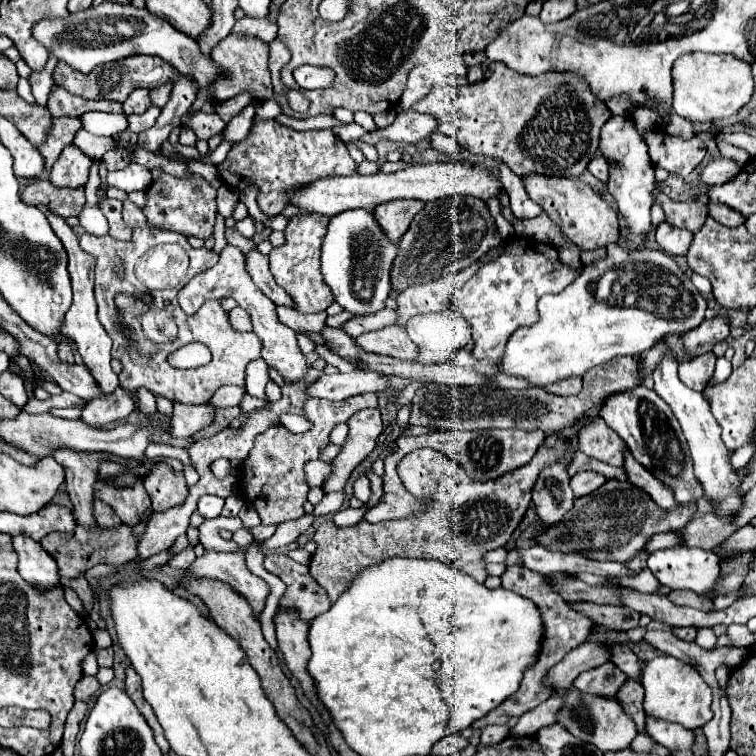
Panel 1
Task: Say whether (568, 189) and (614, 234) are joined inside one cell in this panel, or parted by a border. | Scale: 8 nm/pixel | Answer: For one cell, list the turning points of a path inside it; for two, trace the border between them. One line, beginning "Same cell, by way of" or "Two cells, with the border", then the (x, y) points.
Same cell, by way of (591, 214)

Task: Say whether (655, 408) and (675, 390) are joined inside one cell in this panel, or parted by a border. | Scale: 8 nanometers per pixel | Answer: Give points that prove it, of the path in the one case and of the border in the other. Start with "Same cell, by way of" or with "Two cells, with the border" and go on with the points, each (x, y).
Two cells, with the border (653, 388), (654, 392), (670, 405), (674, 416), (676, 416), (682, 427), (691, 452), (696, 477)

